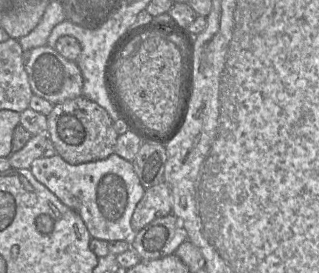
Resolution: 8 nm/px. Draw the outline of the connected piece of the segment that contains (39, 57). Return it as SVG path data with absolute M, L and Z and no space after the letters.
M45 45L24 52L24 67L33 94L53 105L82 96L80 68L55 48Z

